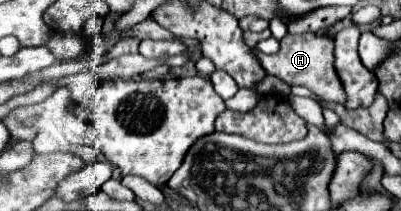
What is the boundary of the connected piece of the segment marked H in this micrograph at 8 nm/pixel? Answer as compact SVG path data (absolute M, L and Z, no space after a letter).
M313 32L307 34L287 34L281 40L281 48L277 54L261 54L259 52L259 60L263 64L263 68L267 70L267 74L273 74L277 78L281 78L287 84L299 84L309 88L311 92L315 92L317 96L321 96L327 102L337 102L337 104L345 104L347 102L347 94L341 86L341 78L337 78L337 70L333 66L333 38L325 38L325 36L315 36Z

